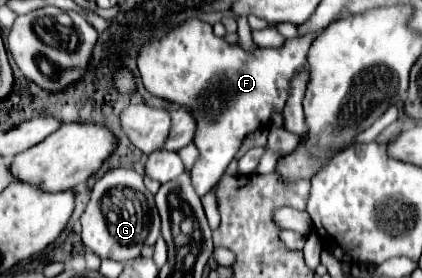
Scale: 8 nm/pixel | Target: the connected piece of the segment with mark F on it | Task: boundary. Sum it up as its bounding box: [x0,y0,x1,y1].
[138,19,322,197]

